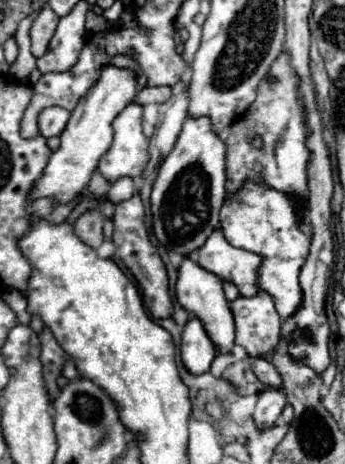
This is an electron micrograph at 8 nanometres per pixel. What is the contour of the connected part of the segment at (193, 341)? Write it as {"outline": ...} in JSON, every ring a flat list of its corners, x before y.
{"outline":[[197,317,189,319,183,329,183,343,181,343,181,357,189,373,201,375,209,371,215,353,217,349,215,345,211,345,211,339,203,329,203,321,199,321]]}

